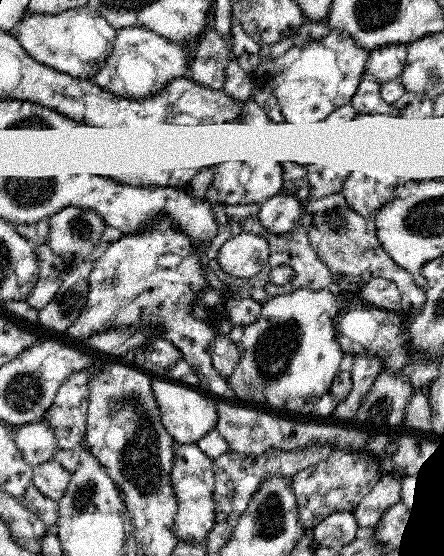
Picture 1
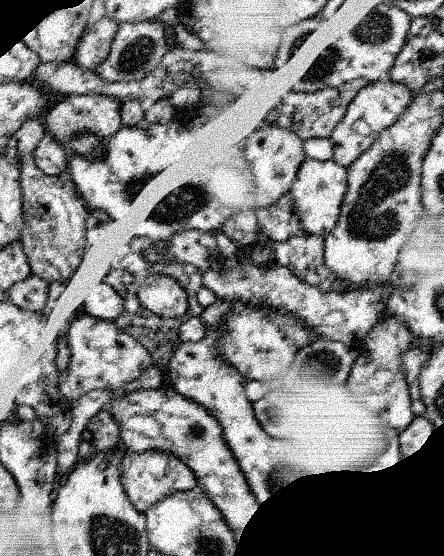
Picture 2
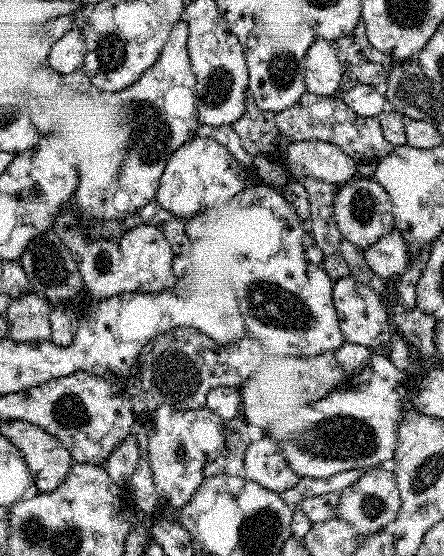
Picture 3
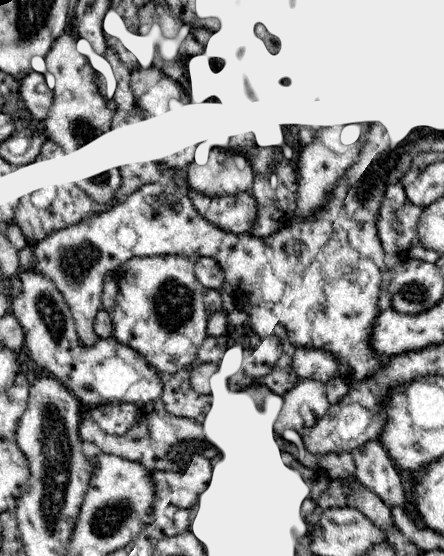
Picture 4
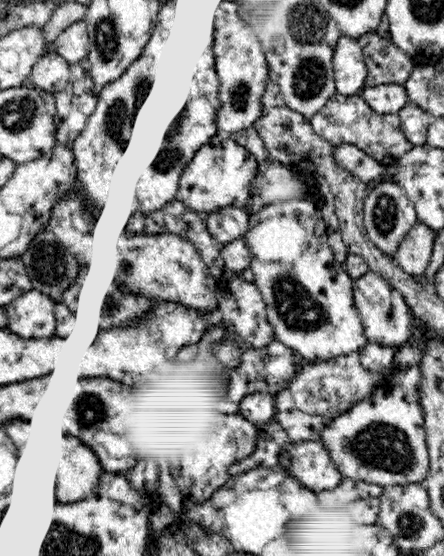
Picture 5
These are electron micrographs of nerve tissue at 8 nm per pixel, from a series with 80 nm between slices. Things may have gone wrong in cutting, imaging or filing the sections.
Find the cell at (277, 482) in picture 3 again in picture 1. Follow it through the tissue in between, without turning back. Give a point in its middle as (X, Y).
(367, 186)

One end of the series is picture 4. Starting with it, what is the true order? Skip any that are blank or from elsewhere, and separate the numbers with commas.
4, 1, 2, 5, 3

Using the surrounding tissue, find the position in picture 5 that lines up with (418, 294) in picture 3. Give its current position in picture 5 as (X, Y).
(442, 292)

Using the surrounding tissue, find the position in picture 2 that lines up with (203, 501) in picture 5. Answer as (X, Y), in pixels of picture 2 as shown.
(51, 395)

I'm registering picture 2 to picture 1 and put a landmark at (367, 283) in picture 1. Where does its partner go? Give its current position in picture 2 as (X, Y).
(57, 179)

